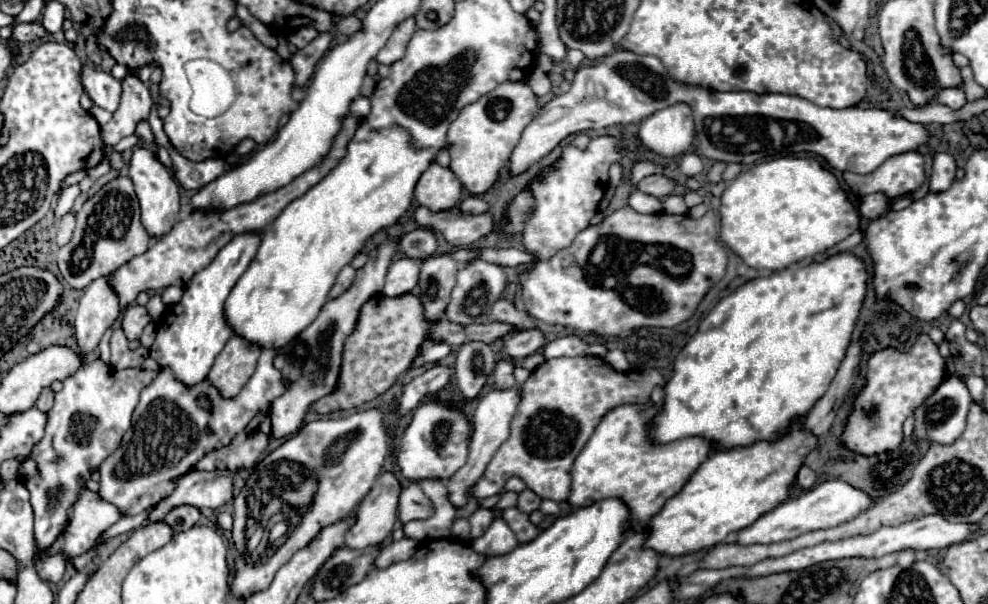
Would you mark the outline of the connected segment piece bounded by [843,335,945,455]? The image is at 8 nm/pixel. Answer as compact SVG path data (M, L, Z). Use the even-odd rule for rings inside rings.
M917 335L909 351L885 349L869 359L867 385L857 395L853 413L847 421L843 443L861 455L875 455L899 447L903 439L903 421L915 411L945 379L945 363L929 335Z

